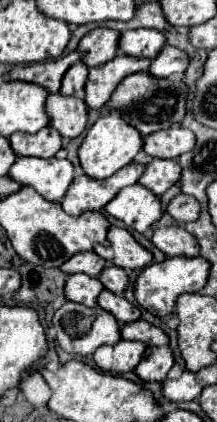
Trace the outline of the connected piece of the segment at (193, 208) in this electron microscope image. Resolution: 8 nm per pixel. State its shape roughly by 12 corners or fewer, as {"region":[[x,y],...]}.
{"region":[[177,194],[167,204],[167,214],[177,222],[193,222],[199,202]]}

